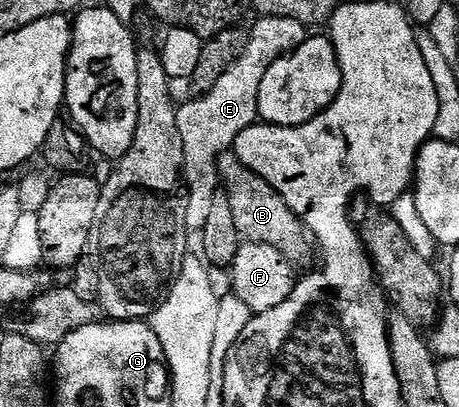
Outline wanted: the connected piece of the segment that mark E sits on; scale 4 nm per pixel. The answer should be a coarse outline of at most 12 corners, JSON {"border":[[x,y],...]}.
{"border":[[281,16],[177,109],[187,228],[220,193],[219,157],[259,118],[265,72],[309,36]]}

